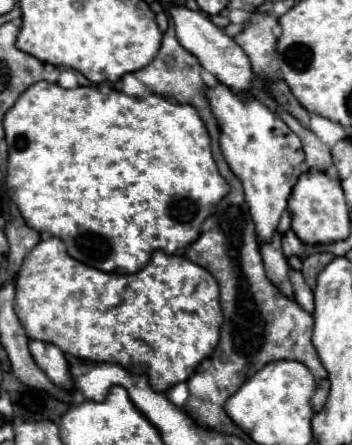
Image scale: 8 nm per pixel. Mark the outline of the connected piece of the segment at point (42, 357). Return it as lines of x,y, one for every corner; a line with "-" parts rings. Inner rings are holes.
29,339
29,351
31,351
35,363
47,373
47,377
55,385
73,391
71,381
67,381
67,359
59,347
55,347
51,343

